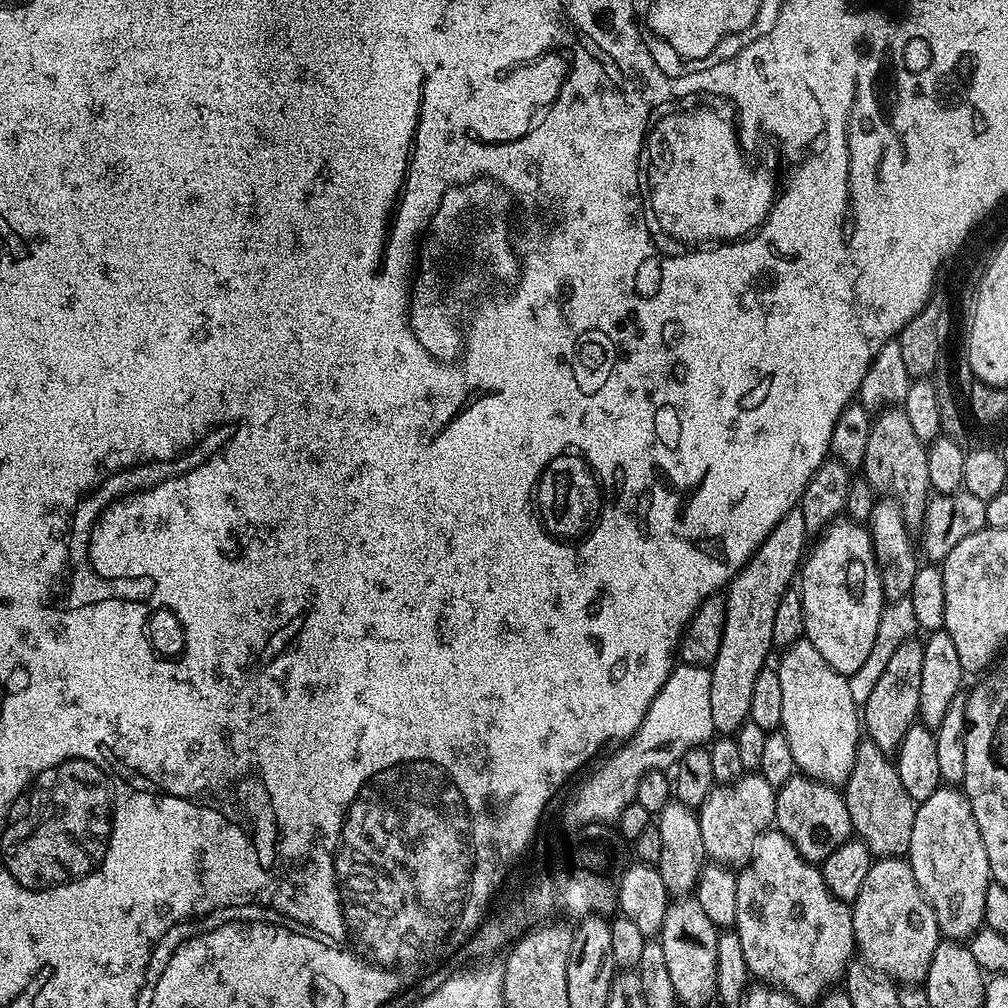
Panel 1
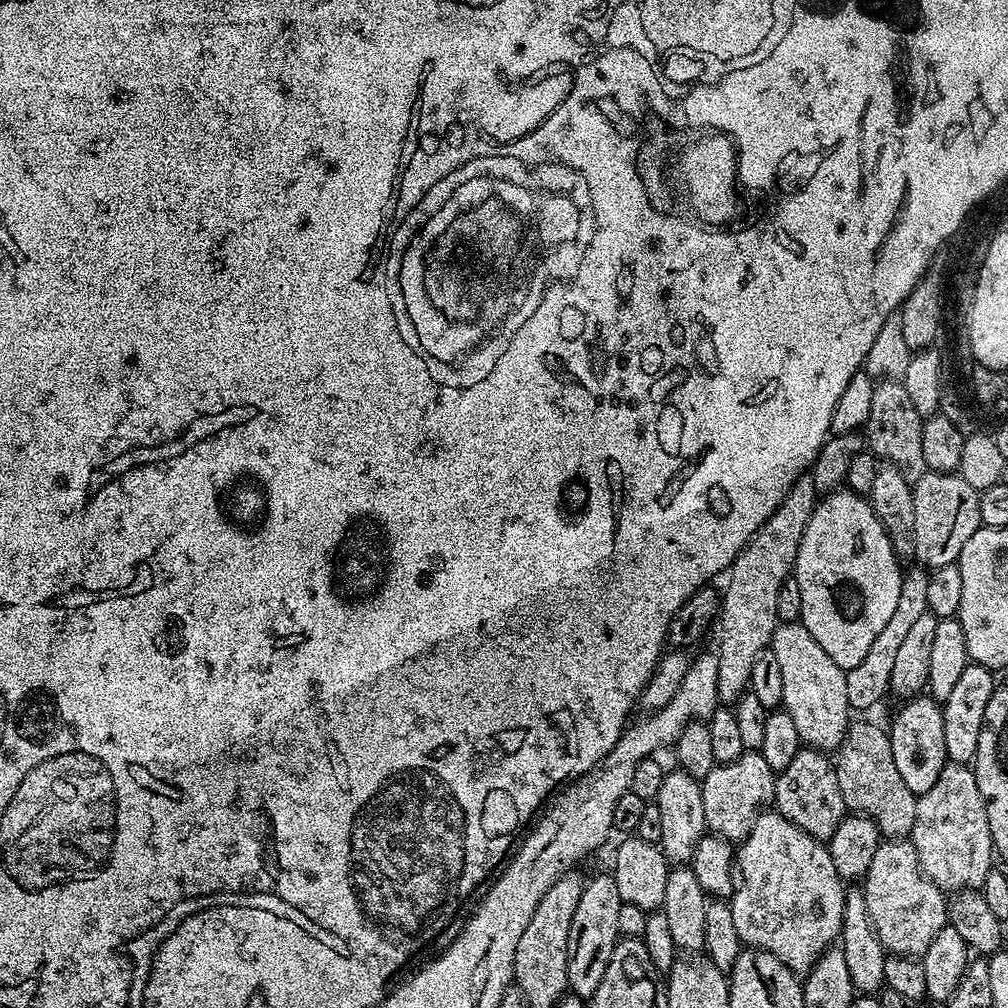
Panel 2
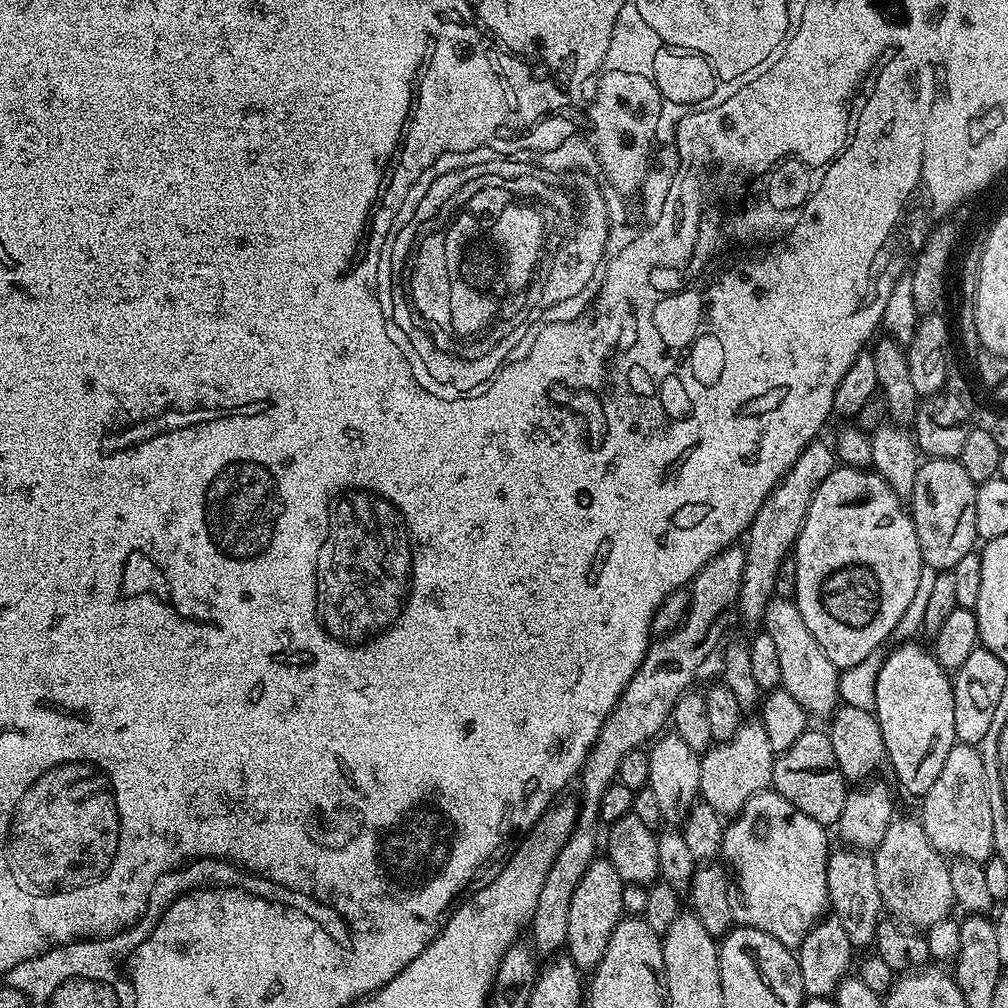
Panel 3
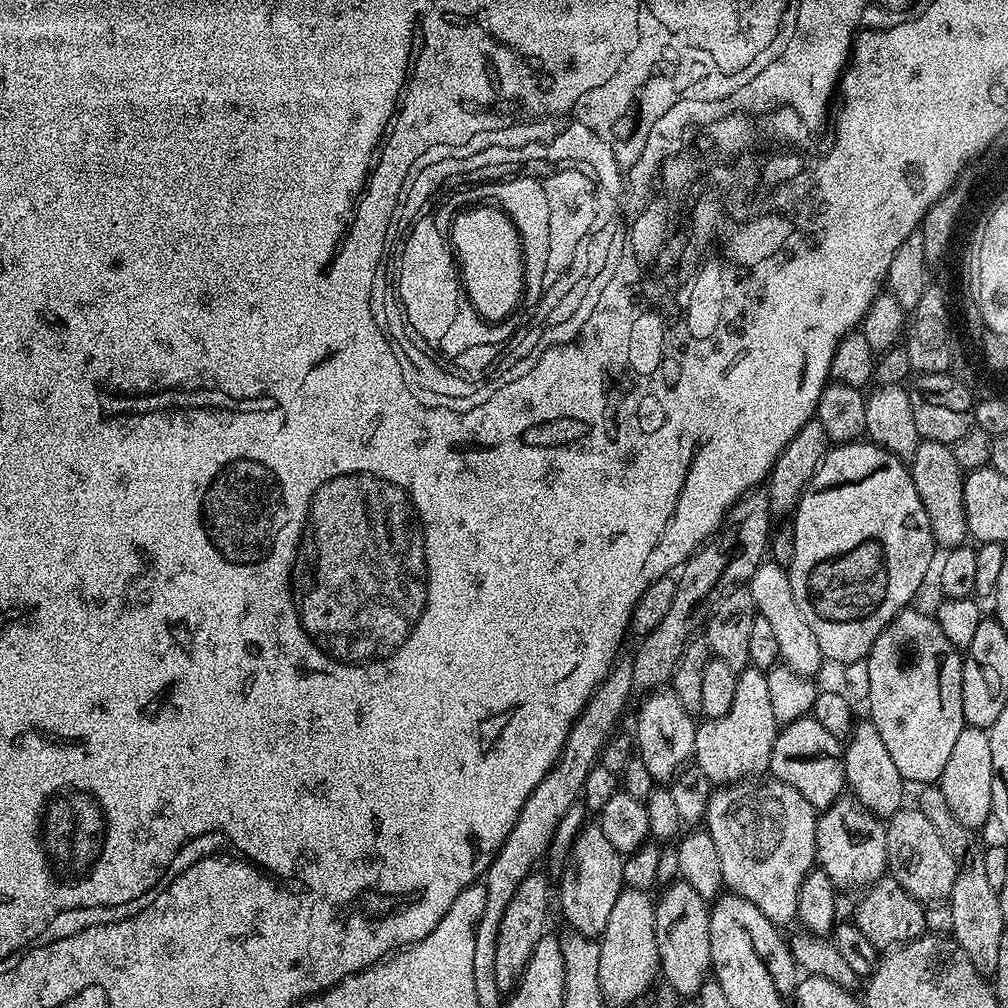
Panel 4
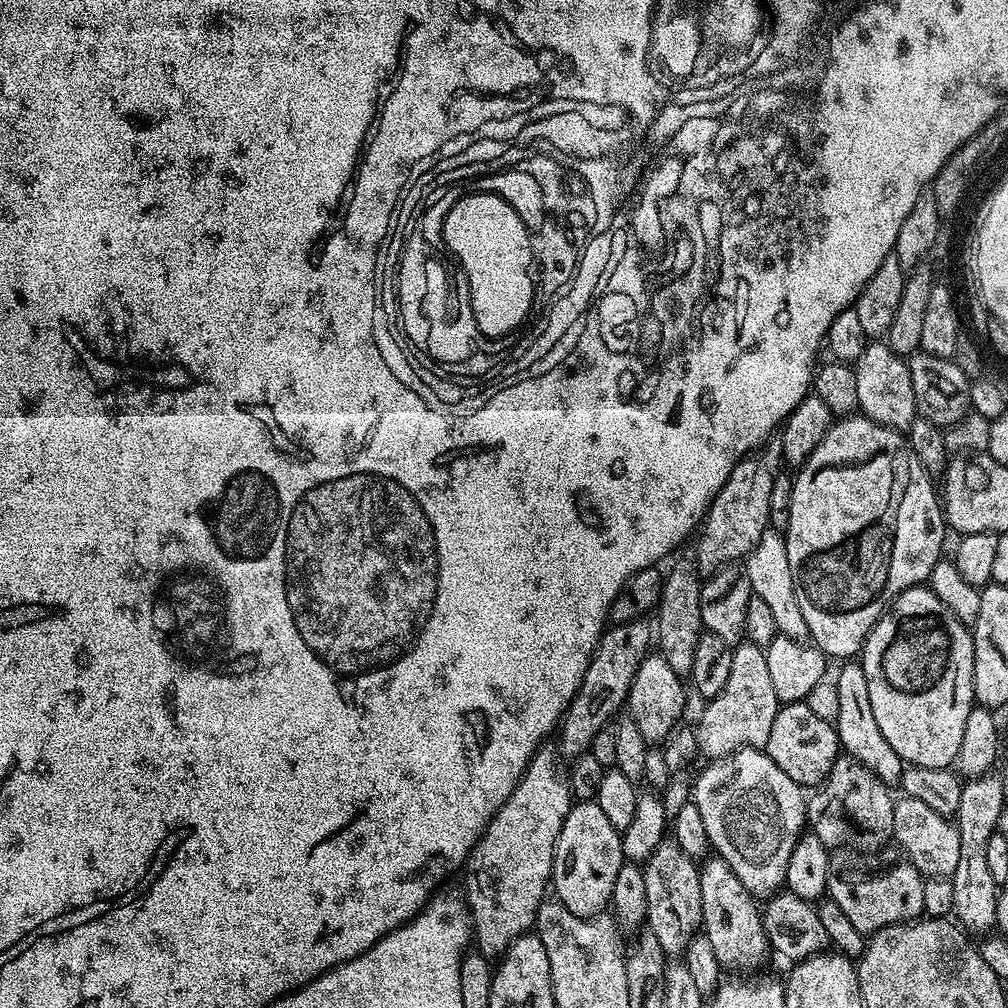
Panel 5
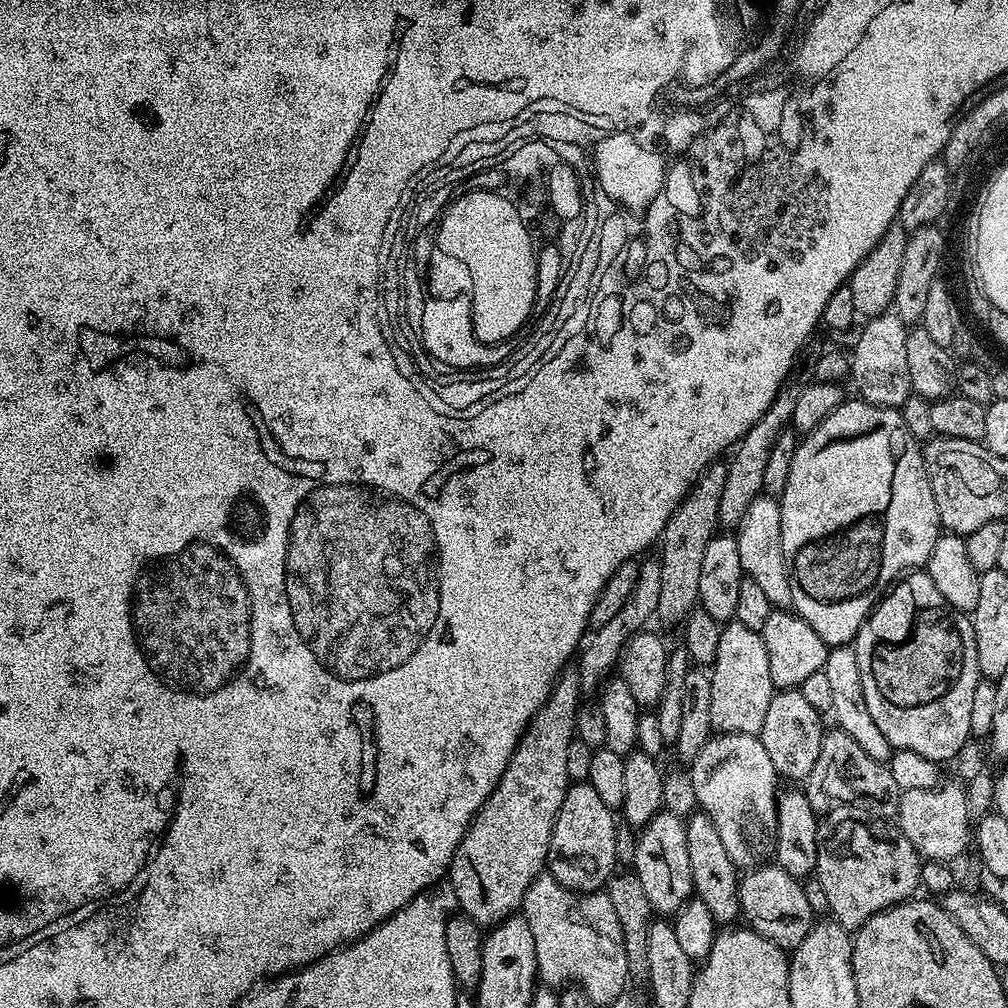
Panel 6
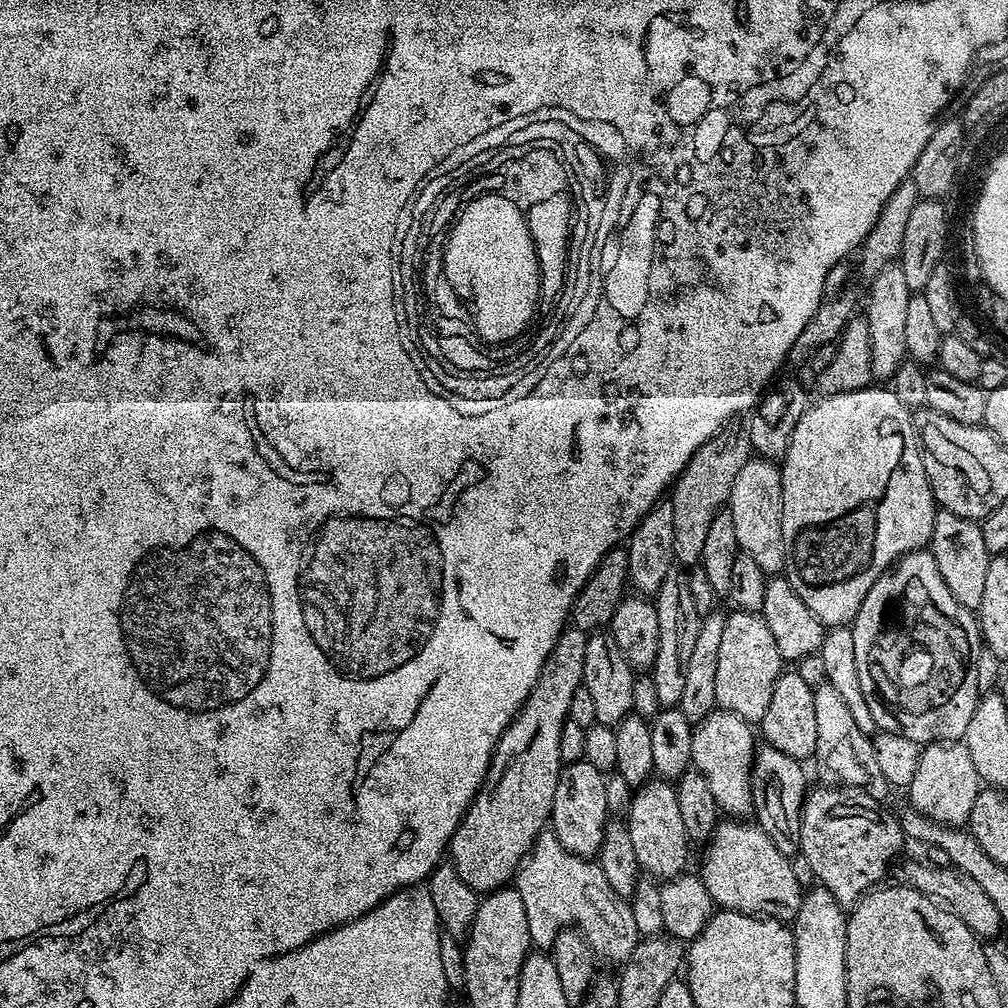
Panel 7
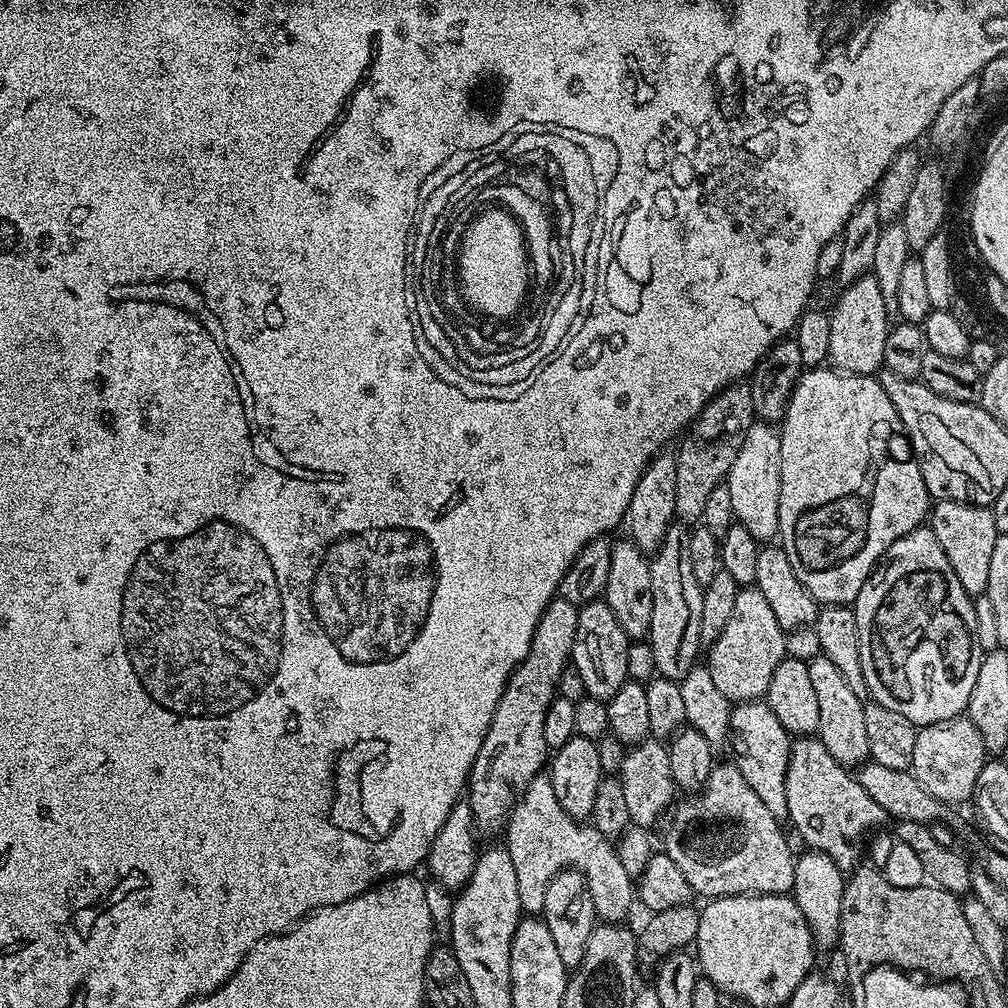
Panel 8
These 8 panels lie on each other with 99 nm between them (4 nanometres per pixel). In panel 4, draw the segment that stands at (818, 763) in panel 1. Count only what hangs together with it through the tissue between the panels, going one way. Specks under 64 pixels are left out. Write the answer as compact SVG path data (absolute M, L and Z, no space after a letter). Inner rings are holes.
M771 562L760 564L758 570L754 570L752 579L747 581L746 588L751 593L755 611L770 621L770 627L778 637L781 661L801 676L815 677L825 658L818 646L818 638L814 638L814 630L810 630L802 610L798 610L798 602L794 602L794 590L790 590L790 578L785 568Z

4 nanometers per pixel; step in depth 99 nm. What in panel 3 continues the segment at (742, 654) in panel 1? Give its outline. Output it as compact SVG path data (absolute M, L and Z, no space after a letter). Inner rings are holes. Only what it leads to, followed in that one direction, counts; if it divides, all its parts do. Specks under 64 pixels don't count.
M817 438L804 447L802 454L798 454L794 466L790 466L788 473L777 482L772 488L771 494L762 502L758 514L752 520L752 525L748 527L746 533L748 544L745 543L743 545L743 550L746 554L746 566L742 570L738 599L738 612L740 608L740 616L744 620L763 621L766 606L769 600L773 599L776 591L774 578L778 578L778 566L782 566L782 562L793 551L796 540L800 537L800 531L804 525L806 514L810 510L810 502L814 498L816 488L830 475L833 468L837 467L838 461L835 451L829 445L827 448L822 441L823 439Z

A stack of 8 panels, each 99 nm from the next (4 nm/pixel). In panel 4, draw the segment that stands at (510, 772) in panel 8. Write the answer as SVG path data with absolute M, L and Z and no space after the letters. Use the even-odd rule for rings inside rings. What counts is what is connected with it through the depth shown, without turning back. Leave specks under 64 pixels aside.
M536 870L518 886L514 898L510 898L510 904L506 906L506 912L502 914L494 950L494 978L501 993L511 993L520 983L534 954L534 946L538 946L538 942L548 931L548 880L540 870Z

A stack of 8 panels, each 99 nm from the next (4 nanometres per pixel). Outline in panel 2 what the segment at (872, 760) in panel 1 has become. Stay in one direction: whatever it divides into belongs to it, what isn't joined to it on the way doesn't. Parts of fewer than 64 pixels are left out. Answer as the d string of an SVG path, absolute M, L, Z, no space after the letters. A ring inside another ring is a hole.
M853 719L839 748L835 749L834 767L838 774L838 790L842 790L842 802L849 813L870 818L874 826L878 826L881 837L889 840L911 837L918 796L902 782L902 774L898 774L892 738L885 729L883 732L868 720Z

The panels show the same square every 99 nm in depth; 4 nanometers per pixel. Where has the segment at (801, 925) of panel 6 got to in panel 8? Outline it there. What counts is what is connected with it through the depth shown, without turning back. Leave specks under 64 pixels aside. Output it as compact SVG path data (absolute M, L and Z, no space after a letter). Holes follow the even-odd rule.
M717 763L712 769L712 773L706 782L706 786L701 788L698 794L688 794L680 799L675 801L674 807L671 809L670 815L667 817L667 820L669 819L668 829L664 832L664 844L662 844L662 848L663 851L667 852L670 858L674 858L674 863L677 864L678 870L682 870L683 876L686 877L686 882L690 882L693 893L700 895L701 892L701 894L704 895L704 898L751 895L783 896L791 893L797 857L792 856L789 847L786 846L785 829L782 827L781 821L776 820L774 814L770 814L770 810L766 810L766 802L762 802L762 798L758 798L758 794L754 794L754 790L750 788L750 782L746 782L746 778L742 778L742 774L736 769L735 763Z

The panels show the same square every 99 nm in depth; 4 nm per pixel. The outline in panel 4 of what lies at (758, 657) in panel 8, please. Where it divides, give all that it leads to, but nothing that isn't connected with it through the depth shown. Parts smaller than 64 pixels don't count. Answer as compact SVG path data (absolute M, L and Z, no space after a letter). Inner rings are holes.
M749 666L741 671L736 678L730 710L726 710L722 718L705 719L703 723L697 727L694 738L694 764L706 774L711 784L727 786L759 777L756 776L759 772L768 772L770 750L774 750L778 725L770 707L768 677L761 669Z

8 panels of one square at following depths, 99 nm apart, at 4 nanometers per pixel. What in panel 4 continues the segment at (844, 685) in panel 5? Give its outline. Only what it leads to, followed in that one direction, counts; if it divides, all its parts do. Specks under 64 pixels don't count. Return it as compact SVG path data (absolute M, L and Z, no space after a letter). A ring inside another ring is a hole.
M871 719L853 727L851 736L844 744L844 779L857 800L863 802L871 812L881 818L891 818L895 812L905 807L904 788L906 781L898 774L898 766L890 759L890 753L882 742L882 734L872 725Z

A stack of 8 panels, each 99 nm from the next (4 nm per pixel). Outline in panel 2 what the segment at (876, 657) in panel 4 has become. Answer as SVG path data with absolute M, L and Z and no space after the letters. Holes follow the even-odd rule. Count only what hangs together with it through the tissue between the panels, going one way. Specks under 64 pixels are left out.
M928 694L917 695L905 704L908 705L893 718L890 727L894 762L898 766L898 774L902 774L902 782L906 782L912 792L921 794L938 782L944 766L949 763L944 713L941 705Z

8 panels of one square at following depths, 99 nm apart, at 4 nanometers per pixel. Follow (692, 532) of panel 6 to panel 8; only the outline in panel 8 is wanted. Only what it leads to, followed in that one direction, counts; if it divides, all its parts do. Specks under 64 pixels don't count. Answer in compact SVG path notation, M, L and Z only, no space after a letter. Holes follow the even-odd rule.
M744 382L729 384L723 388L696 415L686 435L679 441L680 449L675 449L674 452L678 470L676 515L681 521L701 519L709 495L716 486L725 483L730 466L734 466L734 458L738 458L738 450L742 450L746 434L756 419L752 390Z

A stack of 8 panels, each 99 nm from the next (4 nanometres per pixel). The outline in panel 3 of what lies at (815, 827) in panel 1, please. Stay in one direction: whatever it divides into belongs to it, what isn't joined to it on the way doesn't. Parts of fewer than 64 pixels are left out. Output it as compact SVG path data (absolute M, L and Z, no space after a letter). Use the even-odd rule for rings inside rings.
M806 731L794 746L790 746L790 750L779 753L772 762L771 787L782 794L786 802L802 810L802 814L814 818L814 822L825 826L839 825L842 806L850 788L840 772L838 758L834 758L834 746L827 731Z

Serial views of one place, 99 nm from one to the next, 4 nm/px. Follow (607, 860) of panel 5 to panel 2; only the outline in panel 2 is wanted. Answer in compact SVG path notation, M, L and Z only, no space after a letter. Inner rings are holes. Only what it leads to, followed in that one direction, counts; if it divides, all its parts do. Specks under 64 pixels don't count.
M615 875L596 876L584 884L582 898L578 898L578 906L574 906L574 918L570 918L568 987L573 997L589 998L601 985L611 954L617 941L621 939L618 930L618 910L621 903Z

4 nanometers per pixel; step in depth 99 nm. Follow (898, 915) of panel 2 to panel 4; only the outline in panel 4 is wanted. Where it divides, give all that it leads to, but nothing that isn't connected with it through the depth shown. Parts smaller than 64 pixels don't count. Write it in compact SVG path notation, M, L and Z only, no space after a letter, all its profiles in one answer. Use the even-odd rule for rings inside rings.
M905 806L895 812L886 824L888 830L888 872L916 900L944 902L951 897L956 881L958 863L952 857L953 849L938 834L934 822L922 814L919 807Z

